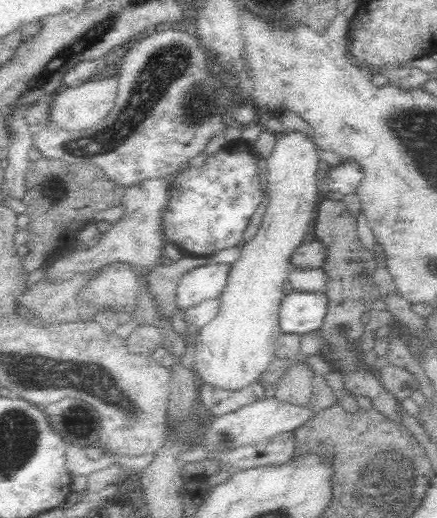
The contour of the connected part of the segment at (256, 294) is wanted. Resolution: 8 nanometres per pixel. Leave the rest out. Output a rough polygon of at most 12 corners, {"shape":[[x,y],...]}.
{"shape":[[282,130],[270,202],[200,327],[200,383],[239,388],[276,356],[291,257],[311,224],[315,139]]}

